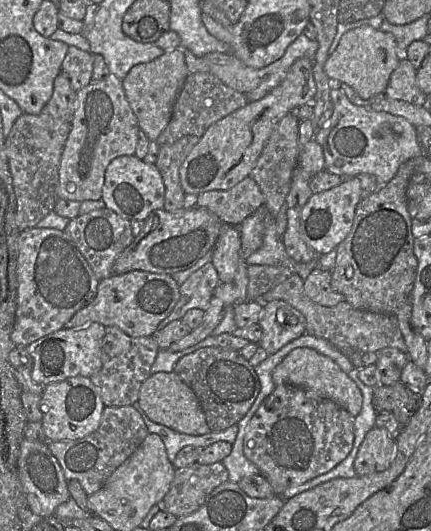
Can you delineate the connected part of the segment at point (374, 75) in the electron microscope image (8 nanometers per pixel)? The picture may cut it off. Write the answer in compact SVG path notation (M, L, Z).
M361 25L348 30L341 37L337 48L323 65L329 79L338 80L352 87L363 99L383 93L392 72L397 68L403 54L399 53L395 36L390 32Z

